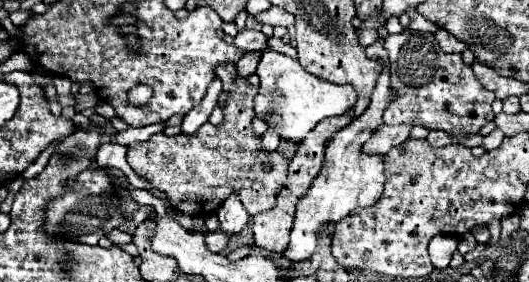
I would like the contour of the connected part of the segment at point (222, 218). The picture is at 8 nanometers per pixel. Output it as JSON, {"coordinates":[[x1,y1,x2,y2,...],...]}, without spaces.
{"coordinates":[[229,195,227,201,217,209,219,213,219,229,227,229,231,235,239,233,243,225,249,221,249,213,245,211,241,199,237,195]]}

